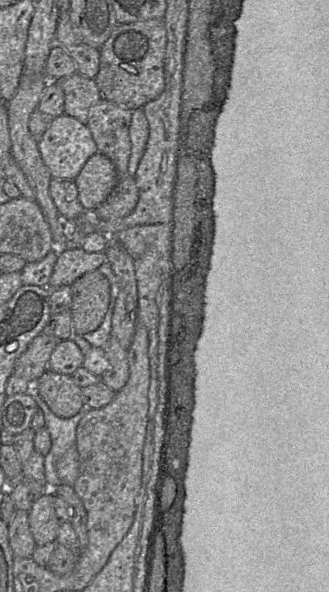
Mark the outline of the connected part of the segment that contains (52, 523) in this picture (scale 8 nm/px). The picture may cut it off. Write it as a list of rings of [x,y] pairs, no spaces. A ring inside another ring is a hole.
[[[46,491],[32,505],[28,521],[36,546],[56,542],[60,521],[55,512],[55,494]]]

